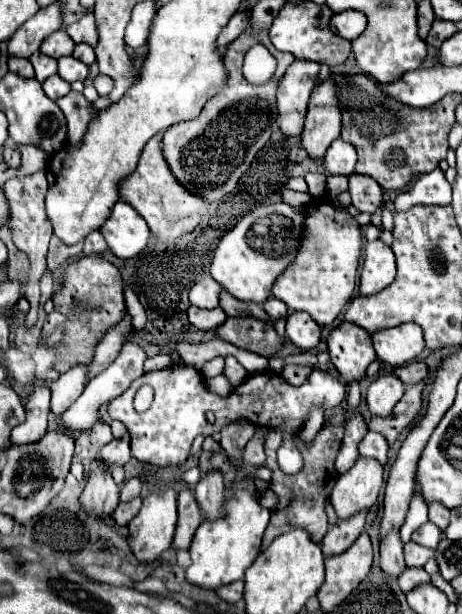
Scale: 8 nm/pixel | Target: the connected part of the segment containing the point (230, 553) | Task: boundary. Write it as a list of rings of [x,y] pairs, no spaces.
[[[238,490],[230,500],[226,500],[226,518],[216,522],[202,522],[198,526],[190,546],[192,564],[186,568],[186,580],[206,590],[216,590],[236,580],[244,580],[246,568],[252,566],[260,552],[262,534],[268,526],[268,520],[270,510],[262,508],[252,492]]]

